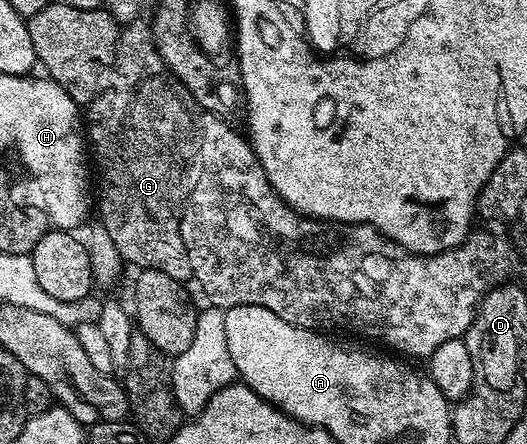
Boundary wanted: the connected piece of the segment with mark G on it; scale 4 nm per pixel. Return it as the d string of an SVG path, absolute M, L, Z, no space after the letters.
M133 19L125 23L120 29L120 40L116 43L116 56L112 59L112 67L107 69L106 75L102 80L102 87L97 91L91 104L86 108L86 144L90 149L90 160L94 165L94 188L98 193L98 220L104 224L106 230L114 240L114 246L117 247L120 259L129 264L137 264L137 269L153 268L162 270L163 273L170 275L181 282L191 281L193 279L192 267L186 246L182 242L180 233L180 221L182 219L182 209L194 186L198 182L202 171L200 165L200 140L196 137L196 112L198 105L195 98L188 93L188 88L181 82L174 73L168 69L162 62L162 58L156 49L156 43L152 37L152 26L147 19Z

